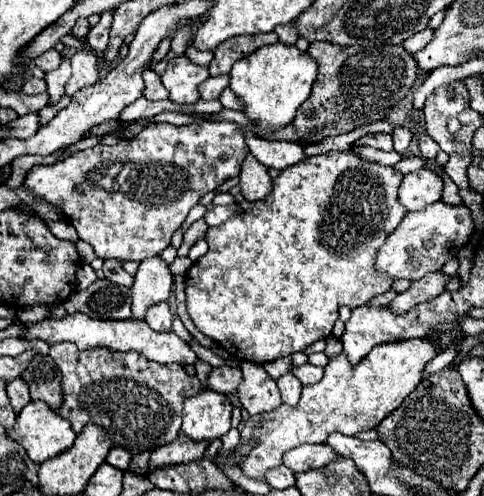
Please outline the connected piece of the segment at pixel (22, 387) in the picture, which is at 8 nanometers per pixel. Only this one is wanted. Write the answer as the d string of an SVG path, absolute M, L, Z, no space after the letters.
M15 378L7 384L7 394L9 394L9 400L11 400L15 412L19 412L31 400L29 398L29 388L27 388L27 384L23 384L21 378Z

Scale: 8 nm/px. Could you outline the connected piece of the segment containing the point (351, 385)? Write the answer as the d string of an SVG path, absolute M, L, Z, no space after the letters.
M411 338L411 340L401 340L401 342L387 342L387 344L379 344L373 348L373 352L369 352L359 364L351 364L345 356L345 352L333 356L329 360L329 364L323 368L325 374L321 378L321 382L311 384L311 386L303 386L303 396L301 402L297 406L287 406L281 404L277 410L269 412L269 414L255 414L251 416L243 430L241 430L241 444L245 444L247 440L259 438L255 450L249 452L249 456L243 458L241 462L241 470L245 476L249 478L257 478L263 480L263 472L269 468L275 468L281 464L281 456L283 452L301 446L301 444L323 444L323 440L327 440L327 436L335 430L343 432L343 434L357 434L361 430L371 430L375 428L387 414L391 414L395 408L399 408L399 404L407 398L409 392L415 390L415 386L421 382L423 372L425 372L425 364L429 360L435 358L439 350L439 344L433 338Z

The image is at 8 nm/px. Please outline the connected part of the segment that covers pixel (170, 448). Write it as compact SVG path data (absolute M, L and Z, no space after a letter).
M181 432L173 442L169 442L165 446L153 450L149 466L155 468L155 466L185 464L185 462L191 462L191 460L199 460L199 458L203 458L207 446L209 446L209 440L195 442L195 440L191 440L189 436L185 436Z

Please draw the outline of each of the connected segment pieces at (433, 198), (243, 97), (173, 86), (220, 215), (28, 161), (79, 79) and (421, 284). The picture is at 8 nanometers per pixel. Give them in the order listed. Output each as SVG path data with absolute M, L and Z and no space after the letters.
M421 168L403 178L399 186L399 202L407 210L423 210L429 204L441 200L443 178L429 168Z
M283 42L263 46L257 52L241 58L233 64L229 88L239 96L243 112L259 128L283 128L293 122L297 108L309 98L311 86L317 78L317 62L301 52L295 44L287 46Z
M185 54L167 62L165 72L161 74L163 86L169 90L169 98L177 104L193 104L199 100L197 86L209 78L207 66L193 64Z
M229 204L229 206L209 206L209 210L203 216L203 220L207 222L207 226L219 226L227 218L231 218L235 212L241 212L241 208L237 204Z
M63 150L51 154L51 156L19 156L15 162L13 162L13 170L11 170L11 178L7 180L7 186L11 188L17 188L17 184L23 184L27 172L37 166L37 164L55 164L55 160L63 154Z
M77 50L71 58L73 76L65 86L65 94L73 96L77 90L99 80L99 58L93 50Z
M435 272L435 274L427 274L423 276L421 280L415 280L411 282L409 290L407 292L401 292L393 302L391 302L391 308L397 312L397 314L405 314L407 310L411 310L413 306L421 304L421 302L429 302L431 298L439 296L443 290L445 290L445 284L451 280L451 276L445 276L441 272Z

